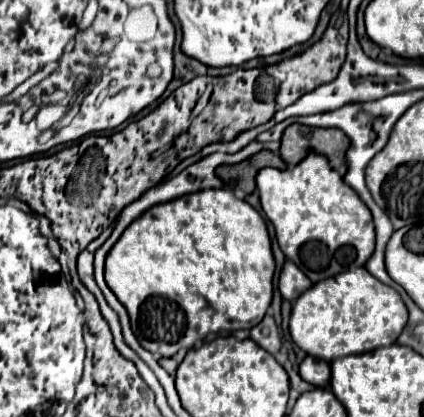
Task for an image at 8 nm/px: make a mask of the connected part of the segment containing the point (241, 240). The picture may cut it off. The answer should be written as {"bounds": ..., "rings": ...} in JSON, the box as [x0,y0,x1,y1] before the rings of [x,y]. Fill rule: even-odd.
{"bounds":[104,189,274,357],"rings":[[[202,189],[198,193],[190,193],[190,195],[178,197],[174,201],[158,203],[158,205],[150,207],[146,213],[142,213],[142,217],[132,221],[126,227],[126,231],[120,235],[116,245],[110,249],[110,253],[106,257],[106,265],[104,265],[104,277],[106,277],[106,285],[118,297],[118,301],[126,307],[128,315],[130,315],[132,331],[136,333],[138,343],[154,355],[172,357],[182,347],[192,349],[198,341],[204,341],[204,337],[208,333],[232,333],[238,329],[252,329],[254,325],[258,325],[258,321],[262,321],[262,317],[272,301],[274,257],[272,257],[272,249],[270,249],[270,237],[268,237],[266,223],[256,209],[252,209],[246,201],[236,199],[230,189]]]}

